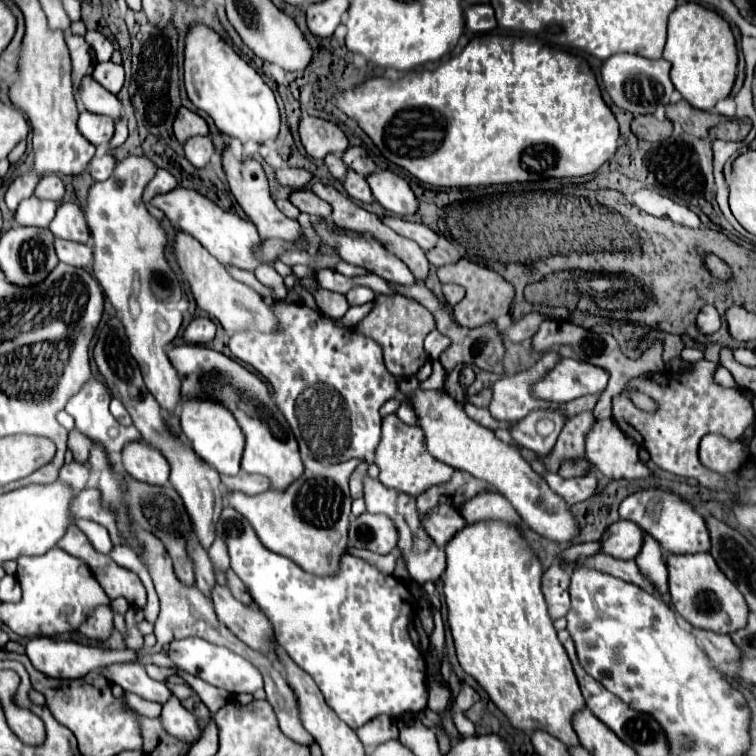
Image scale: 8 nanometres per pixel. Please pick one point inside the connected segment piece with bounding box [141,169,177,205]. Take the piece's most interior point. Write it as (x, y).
(163, 182)

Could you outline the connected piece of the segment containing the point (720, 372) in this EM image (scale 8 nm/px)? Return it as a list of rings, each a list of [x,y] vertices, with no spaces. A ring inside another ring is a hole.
[[[717,367],[715,373],[713,373],[713,381],[721,387],[735,387],[735,381],[733,381],[733,375],[725,369],[725,367]]]

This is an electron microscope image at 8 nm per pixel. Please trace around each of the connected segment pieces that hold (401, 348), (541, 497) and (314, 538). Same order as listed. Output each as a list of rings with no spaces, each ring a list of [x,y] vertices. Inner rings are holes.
[[[399,293],[375,295],[373,303],[375,303],[373,309],[369,311],[369,315],[365,315],[357,323],[355,331],[363,333],[365,337],[375,339],[383,347],[385,367],[389,369],[389,373],[393,373],[397,377],[415,375],[419,371],[419,367],[427,361],[427,355],[423,351],[423,339],[429,331],[435,329],[435,319],[433,319],[431,311],[425,309],[415,299],[409,299],[409,297],[399,295]]]
[[[417,389],[413,397],[413,407],[419,415],[419,427],[425,431],[425,443],[433,457],[495,485],[497,491],[513,503],[525,525],[539,535],[557,543],[565,543],[573,539],[575,533],[579,533],[579,525],[569,513],[567,503],[549,489],[549,485],[531,469],[531,465],[519,455],[519,451],[499,441],[491,429],[469,419],[463,407],[451,395]]]
[[[315,459],[305,461],[305,473],[287,491],[265,491],[255,497],[243,493],[225,493],[227,503],[245,515],[259,541],[273,553],[289,557],[303,571],[319,577],[337,575],[341,557],[349,549],[349,519],[351,519],[351,495],[349,477],[351,471],[363,459],[351,459],[347,463],[323,465]]]

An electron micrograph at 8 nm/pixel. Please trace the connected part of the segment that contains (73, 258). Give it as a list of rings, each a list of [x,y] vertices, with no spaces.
[[[55,239],[55,251],[57,251],[59,261],[73,265],[73,267],[87,267],[93,255],[93,249],[89,245],[65,241],[65,239]]]

